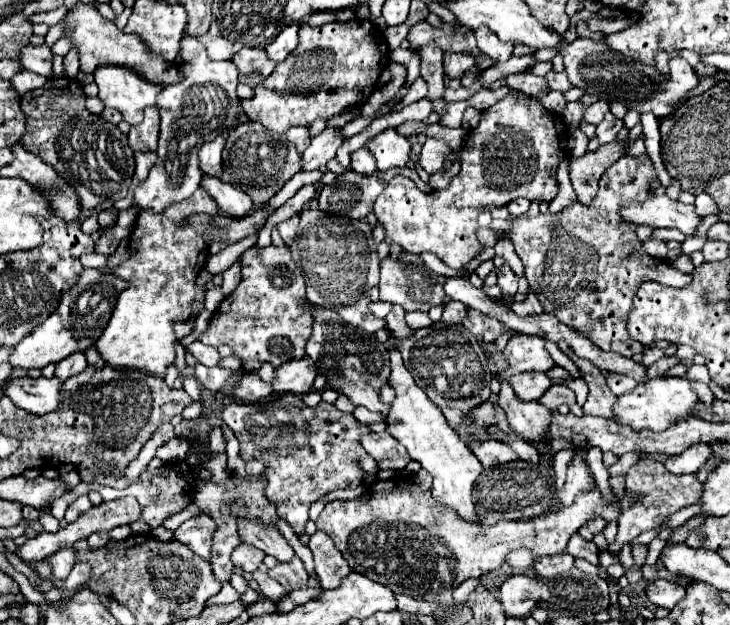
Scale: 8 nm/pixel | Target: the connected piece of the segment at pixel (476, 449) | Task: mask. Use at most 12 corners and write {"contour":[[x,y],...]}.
{"contour":[[496,440],[470,442],[482,466],[516,460],[516,452]]}

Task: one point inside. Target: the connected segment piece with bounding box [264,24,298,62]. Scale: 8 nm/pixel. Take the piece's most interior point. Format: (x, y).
(281, 46)

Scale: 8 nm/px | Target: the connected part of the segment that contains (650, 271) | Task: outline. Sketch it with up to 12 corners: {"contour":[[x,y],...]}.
{"contour":[[622,156],[590,206],[522,216],[508,238],[548,314],[602,350],[640,284],[692,274],[642,250],[620,202],[644,202],[650,158]]}

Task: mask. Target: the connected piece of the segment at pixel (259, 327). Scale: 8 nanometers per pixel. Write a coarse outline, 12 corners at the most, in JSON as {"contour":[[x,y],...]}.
{"contour":[[252,246],[202,344],[244,372],[306,354],[314,308],[288,246]]}

